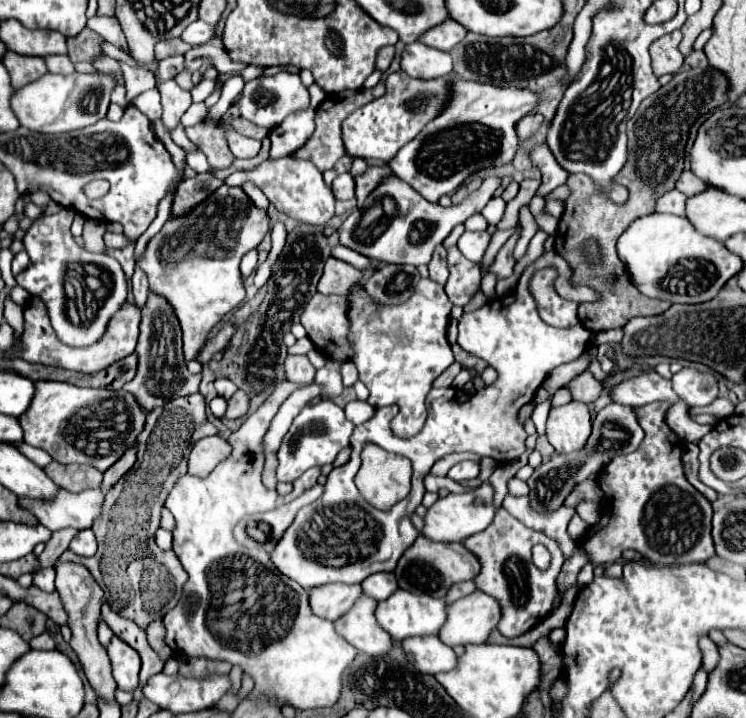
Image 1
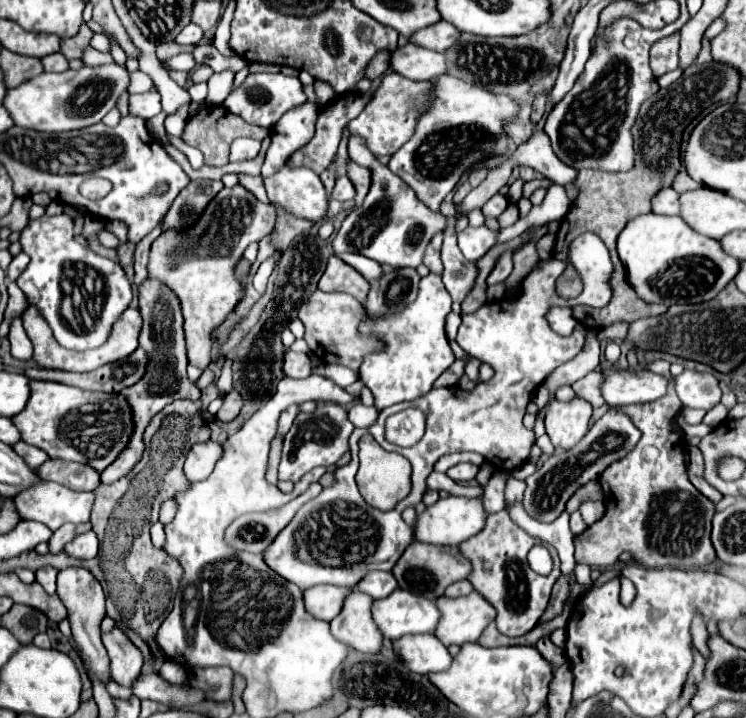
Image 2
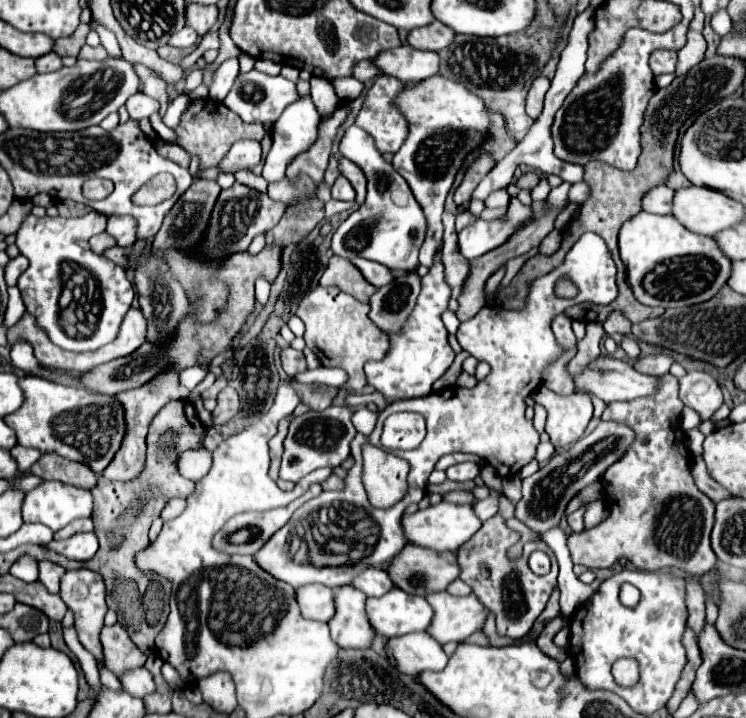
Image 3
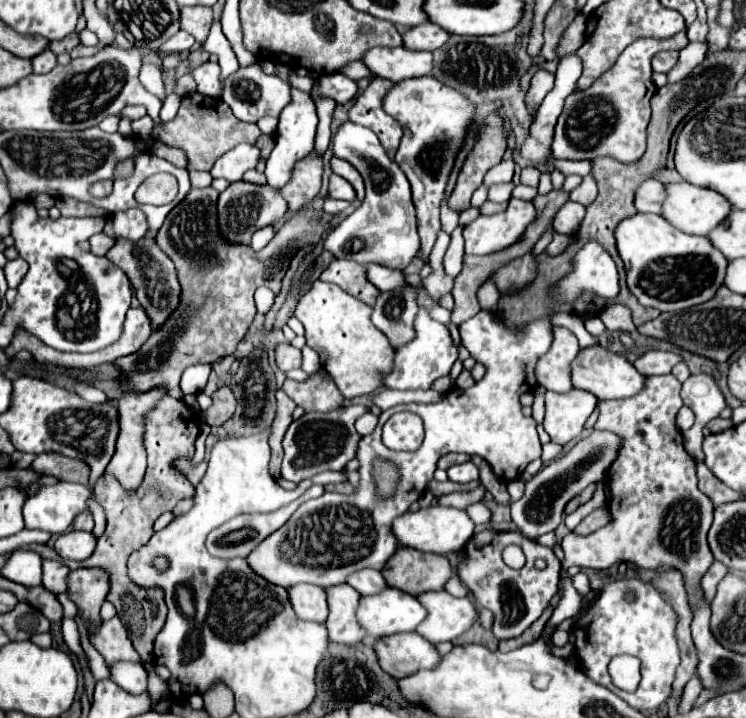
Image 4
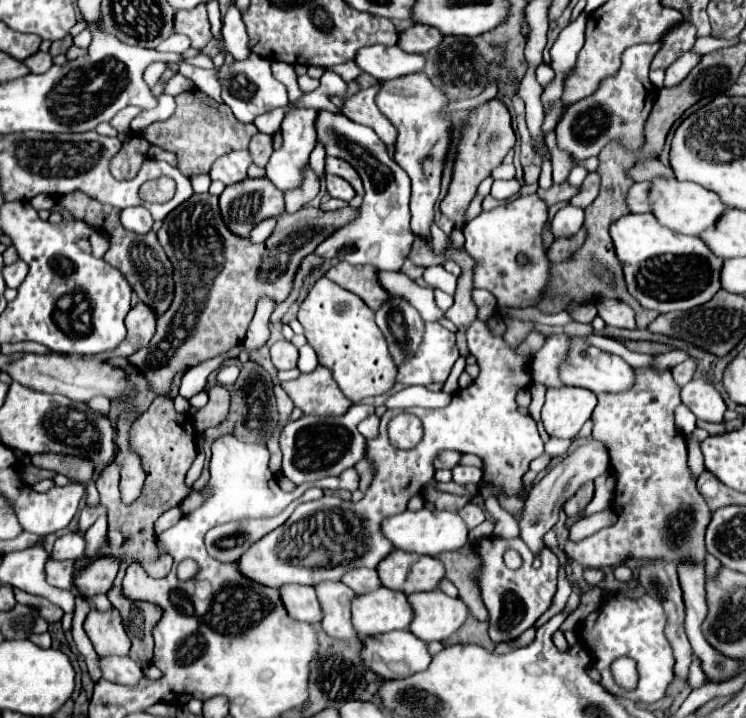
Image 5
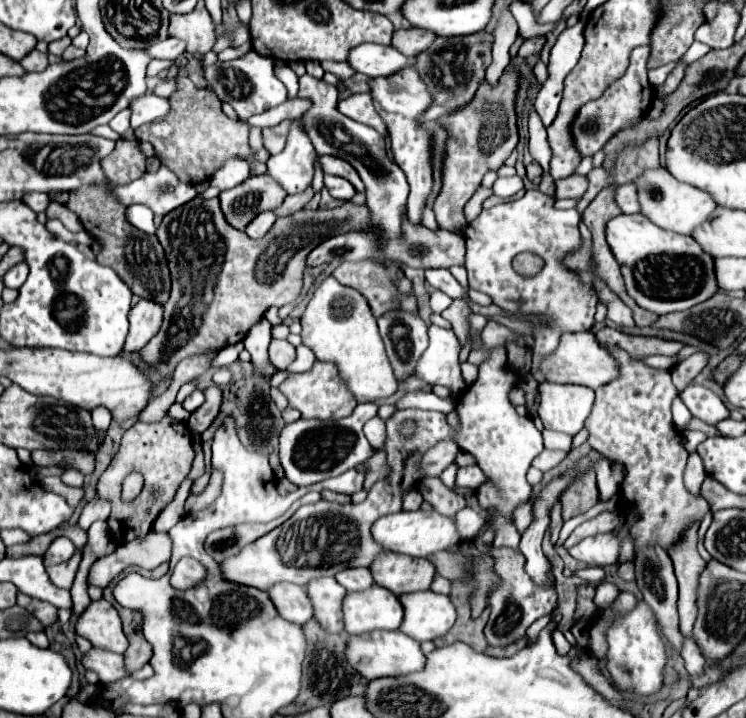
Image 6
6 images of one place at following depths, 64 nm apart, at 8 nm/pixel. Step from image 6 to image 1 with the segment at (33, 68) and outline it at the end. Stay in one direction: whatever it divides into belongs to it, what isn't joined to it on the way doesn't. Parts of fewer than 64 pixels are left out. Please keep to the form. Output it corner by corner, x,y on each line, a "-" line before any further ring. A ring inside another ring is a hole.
46,56
46,66
48,66
48,72
54,72
54,74
72,74
74,72
74,64
70,62
68,56

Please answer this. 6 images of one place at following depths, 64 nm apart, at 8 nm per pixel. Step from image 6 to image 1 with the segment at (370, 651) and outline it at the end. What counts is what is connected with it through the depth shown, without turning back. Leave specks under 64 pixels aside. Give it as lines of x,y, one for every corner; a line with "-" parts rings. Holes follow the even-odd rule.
418,636
406,638
402,648
412,656
412,666
422,674
448,672
456,666
456,654
438,636

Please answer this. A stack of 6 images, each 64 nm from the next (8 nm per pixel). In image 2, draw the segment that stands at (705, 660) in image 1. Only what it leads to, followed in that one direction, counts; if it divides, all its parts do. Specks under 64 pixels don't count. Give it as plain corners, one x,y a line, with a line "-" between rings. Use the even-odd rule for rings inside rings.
700,614
694,616
692,620
692,642
694,646
702,652
704,658
708,658
708,646
706,646
706,638
708,638
708,632
706,632
706,622

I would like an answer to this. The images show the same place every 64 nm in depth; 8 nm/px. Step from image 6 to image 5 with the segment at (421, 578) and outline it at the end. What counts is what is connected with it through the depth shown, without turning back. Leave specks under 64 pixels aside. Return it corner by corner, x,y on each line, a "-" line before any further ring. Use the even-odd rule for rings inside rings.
392,550
376,568
382,586
414,594
436,590
438,582
444,578
444,566
432,556
418,556
404,550

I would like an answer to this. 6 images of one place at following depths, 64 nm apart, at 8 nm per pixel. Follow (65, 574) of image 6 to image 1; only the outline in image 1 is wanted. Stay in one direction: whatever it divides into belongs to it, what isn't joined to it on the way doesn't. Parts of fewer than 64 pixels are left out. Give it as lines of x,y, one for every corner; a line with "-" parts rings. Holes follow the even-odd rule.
42,568
34,574
34,586
44,592
54,592
54,568

